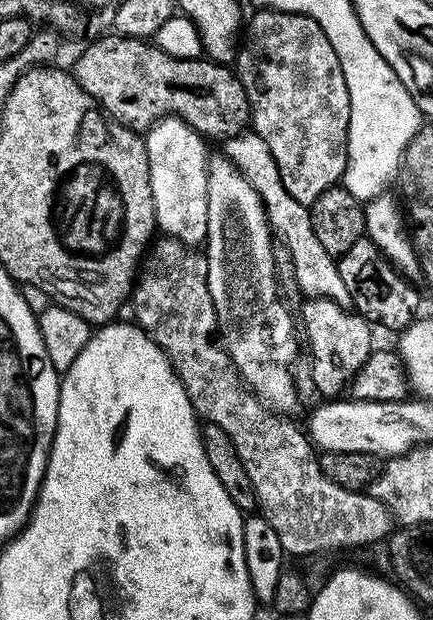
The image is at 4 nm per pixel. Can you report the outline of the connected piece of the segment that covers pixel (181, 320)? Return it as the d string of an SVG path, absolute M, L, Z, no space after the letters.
M159 237L140 263L132 303L135 306L135 323L168 356L188 392L188 400L195 414L199 419L216 424L216 428L222 429L228 440L232 440L236 456L240 456L240 464L244 464L244 472L248 472L248 480L252 480L252 488L258 497L257 513L272 524L287 555L354 550L357 546L385 543L389 539L396 526L389 508L369 492L340 488L340 484L328 480L320 468L319 455L307 431L289 422L286 419L289 417L271 410L240 376L236 364L220 341L216 308L212 304L212 292L208 292L208 260L201 249L186 246L175 238Z

